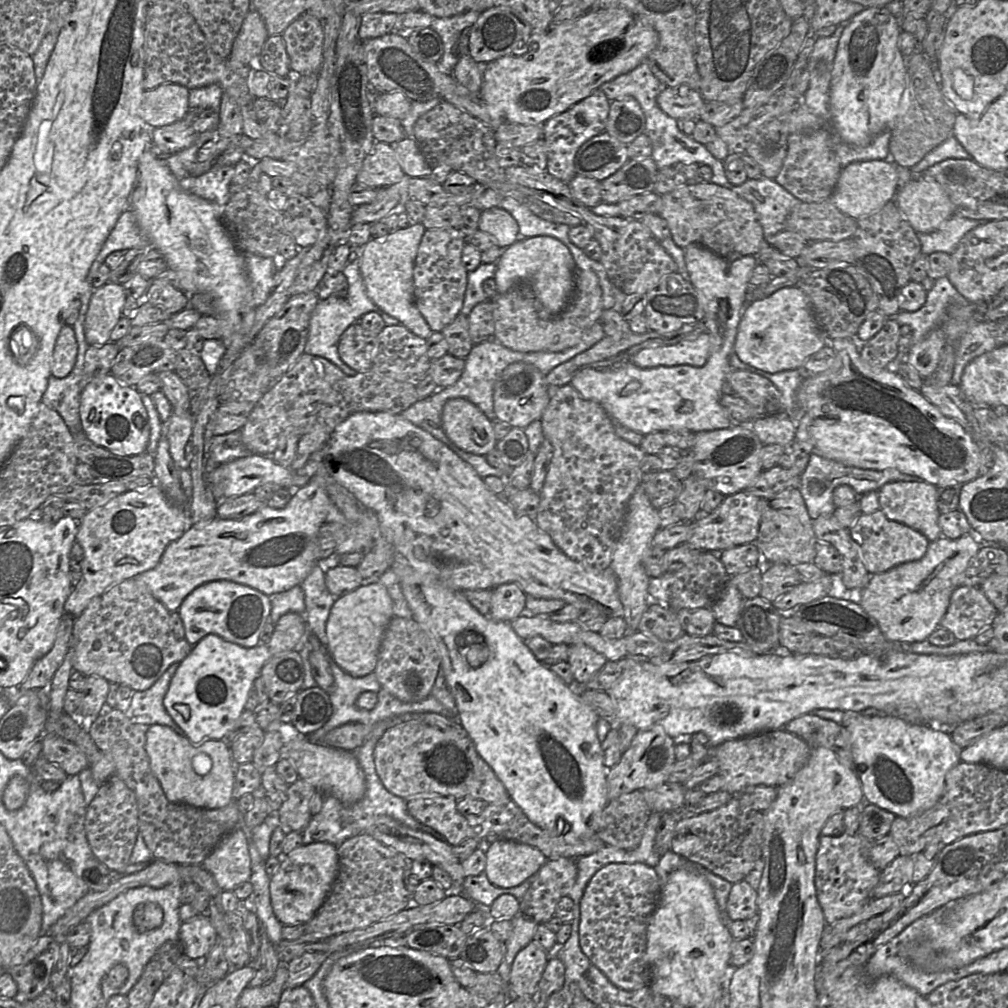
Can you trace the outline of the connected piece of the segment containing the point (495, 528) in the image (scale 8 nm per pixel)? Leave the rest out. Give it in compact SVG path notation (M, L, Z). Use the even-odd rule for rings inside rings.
M356 412L347 417L331 433L324 446L322 465L316 472L317 477L331 477L336 483L348 490L366 509L373 511L379 521L380 531L394 550L403 555L409 564L421 574L431 574L449 588L465 590L493 589L501 584L515 583L526 595L542 599L558 599L571 604L581 611L597 611L605 618L623 617L624 609L618 592L618 580L610 567L597 570L576 562L565 555L552 541L551 537L539 528L535 520L529 516L517 514L502 498L492 493L475 470L446 445L435 439L420 427L402 418L400 414L388 412Z

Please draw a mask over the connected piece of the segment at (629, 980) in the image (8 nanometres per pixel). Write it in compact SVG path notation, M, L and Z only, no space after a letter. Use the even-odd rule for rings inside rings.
M610 863L589 880L580 900L579 945L614 985L634 991L651 981L646 961L647 927L657 907L661 886L655 869L643 863Z

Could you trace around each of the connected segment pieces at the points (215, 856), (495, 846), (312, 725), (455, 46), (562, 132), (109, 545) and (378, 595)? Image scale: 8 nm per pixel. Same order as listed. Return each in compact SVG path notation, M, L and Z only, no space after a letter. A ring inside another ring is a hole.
M236 827L224 836L201 865L213 876L222 891L233 891L238 885L249 882L251 877L251 859L247 839L242 829Z
M492 839L485 855L484 873L490 883L501 888L520 885L547 860L539 849L505 839Z
M319 687L301 690L291 724L303 735L309 735L320 729L332 714L332 704L326 691Z
M467 11L448 18L436 18L430 25L441 37L444 54L437 66L449 75L463 55L469 55L469 32L481 12Z
M599 88L567 111L543 124L543 136L541 139L545 142L547 148L546 171L549 174L566 184L570 182L576 175L574 159L580 147L586 141L605 131L610 103L605 93Z
M159 486L126 491L102 506L87 510L79 521L76 541L82 546L82 578L69 594L64 610L79 617L91 600L110 587L153 569L166 547L191 527L188 512L172 505Z
M379 582L363 583L338 597L326 622L327 648L333 661L353 677L374 672L384 632L392 617L392 600Z

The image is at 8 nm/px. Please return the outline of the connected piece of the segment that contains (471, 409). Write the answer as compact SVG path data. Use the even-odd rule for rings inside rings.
M464 398L449 399L442 409L442 428L459 449L485 456L496 446L491 420Z

